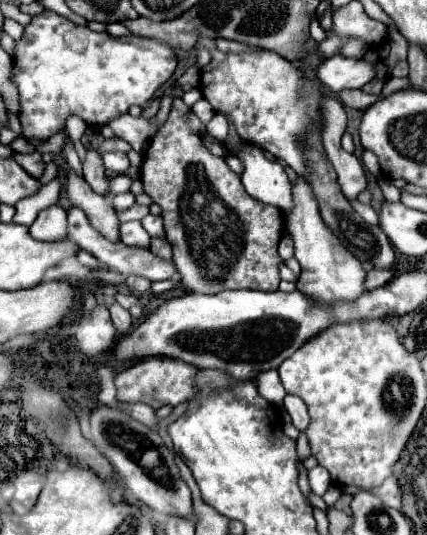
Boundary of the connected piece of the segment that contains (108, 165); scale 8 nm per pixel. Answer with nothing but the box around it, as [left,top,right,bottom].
[102,151,130,174]

